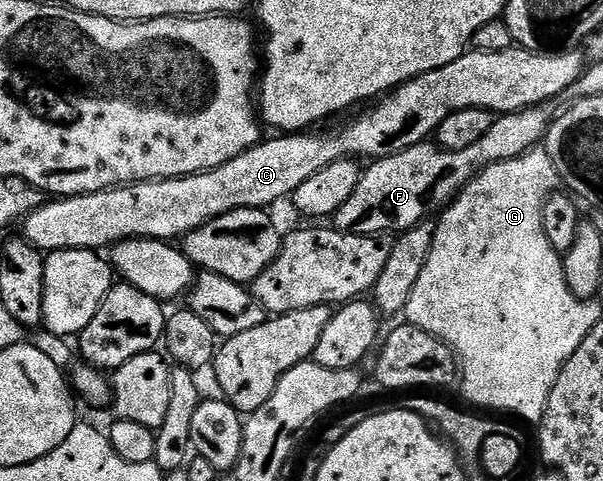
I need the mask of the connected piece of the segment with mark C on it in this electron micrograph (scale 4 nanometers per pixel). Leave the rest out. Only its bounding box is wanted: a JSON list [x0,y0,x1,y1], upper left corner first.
[23,47,587,251]

